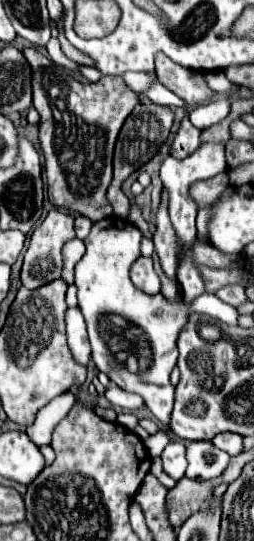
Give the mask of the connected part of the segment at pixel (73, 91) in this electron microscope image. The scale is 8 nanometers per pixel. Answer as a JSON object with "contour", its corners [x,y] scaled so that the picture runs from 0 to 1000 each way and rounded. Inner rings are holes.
{"contour":[[[130,87],[91,91],[91,102],[130,128],[130,194],[161,213],[154,261],[177,290],[193,372],[358,409],[429,401],[445,386],[413,357],[445,323],[445,272],[484,224],[555,190],[547,172],[508,165],[476,142],[319,153]]]}

